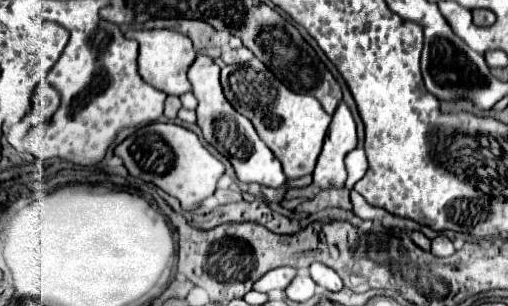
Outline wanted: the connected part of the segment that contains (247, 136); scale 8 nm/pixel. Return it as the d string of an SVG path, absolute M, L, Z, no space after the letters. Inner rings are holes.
M198 55L198 59L194 59L194 63L192 63L192 69L188 69L188 79L192 83L192 93L198 99L196 123L202 129L204 139L212 147L216 147L216 151L220 151L224 157L228 157L228 161L232 163L232 167L236 171L236 177L242 183L258 183L264 187L280 187L282 183L286 183L286 175L282 173L280 161L258 137L252 123L226 101L222 87L220 87L220 67L210 57Z

